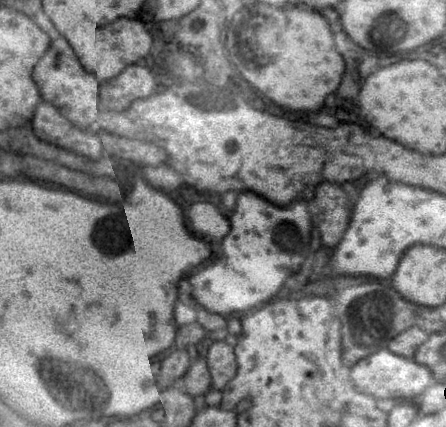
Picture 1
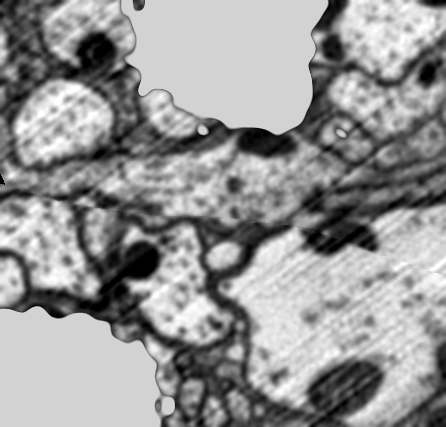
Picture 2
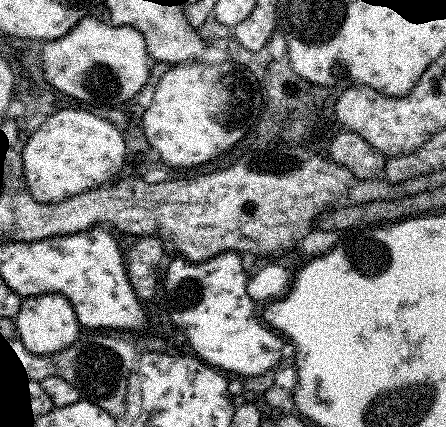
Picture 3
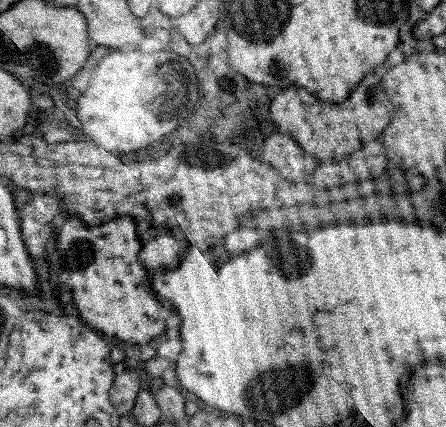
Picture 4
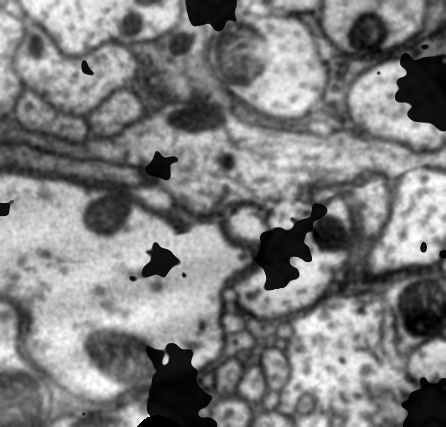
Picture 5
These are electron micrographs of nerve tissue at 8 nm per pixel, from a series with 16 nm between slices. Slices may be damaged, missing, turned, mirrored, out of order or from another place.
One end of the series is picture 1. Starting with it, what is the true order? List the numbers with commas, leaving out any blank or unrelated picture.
1, 3, 4, 5, 2

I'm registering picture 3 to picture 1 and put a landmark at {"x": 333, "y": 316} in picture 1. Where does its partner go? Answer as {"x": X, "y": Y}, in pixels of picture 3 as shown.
{"x": 136, "y": 370}

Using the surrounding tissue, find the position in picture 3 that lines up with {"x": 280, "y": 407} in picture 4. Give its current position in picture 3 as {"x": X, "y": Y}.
{"x": 403, "y": 426}

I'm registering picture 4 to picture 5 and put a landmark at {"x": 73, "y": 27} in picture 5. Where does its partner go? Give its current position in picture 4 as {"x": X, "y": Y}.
{"x": 335, "y": 74}

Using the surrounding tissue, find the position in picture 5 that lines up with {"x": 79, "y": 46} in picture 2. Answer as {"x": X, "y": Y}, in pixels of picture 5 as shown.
{"x": 384, "y": 27}

